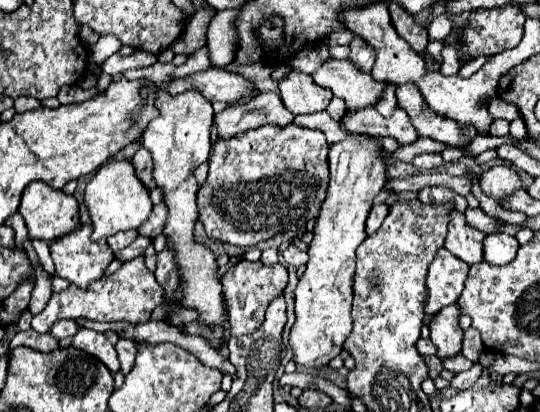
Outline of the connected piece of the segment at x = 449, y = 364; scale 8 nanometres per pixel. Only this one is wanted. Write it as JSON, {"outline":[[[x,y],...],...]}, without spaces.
{"outline":[[[462,354],[460,356],[456,356],[456,358],[448,358],[448,360],[444,360],[444,368],[446,370],[452,370],[454,374],[458,374],[458,372],[464,372],[464,370],[468,370],[468,368],[472,368],[472,360],[468,360],[468,358],[464,358]]]}

